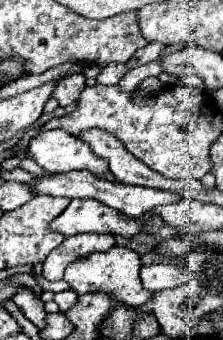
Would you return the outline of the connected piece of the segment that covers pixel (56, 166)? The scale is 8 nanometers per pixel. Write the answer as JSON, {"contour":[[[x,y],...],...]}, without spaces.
{"contour":[[[46,130],[30,140],[30,158],[48,172],[90,170],[96,176],[108,172],[108,162],[96,158],[90,146],[64,130]]]}

